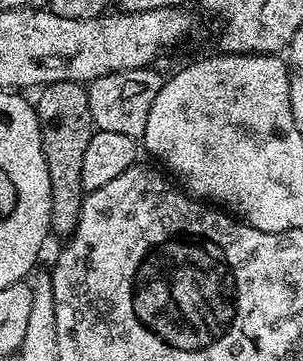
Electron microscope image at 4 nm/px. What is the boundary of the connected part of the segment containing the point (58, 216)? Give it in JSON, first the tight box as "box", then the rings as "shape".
{"box":[34,80,94,240],"shape":[[[65,80],[45,85],[40,92],[40,99],[35,99],[34,105],[40,121],[46,168],[50,172],[50,230],[60,240],[67,240],[76,233],[86,197],[82,185],[82,160],[94,133],[88,91],[79,82]]]}

